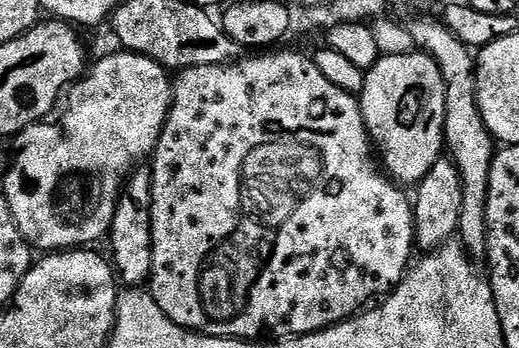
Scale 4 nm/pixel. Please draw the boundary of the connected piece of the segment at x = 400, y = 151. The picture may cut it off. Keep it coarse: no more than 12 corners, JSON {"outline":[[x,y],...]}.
{"outline":[[420,50],[382,56],[359,99],[398,185],[442,159],[445,83]]}

